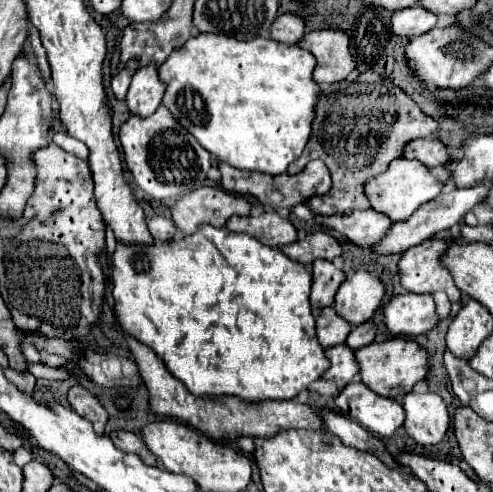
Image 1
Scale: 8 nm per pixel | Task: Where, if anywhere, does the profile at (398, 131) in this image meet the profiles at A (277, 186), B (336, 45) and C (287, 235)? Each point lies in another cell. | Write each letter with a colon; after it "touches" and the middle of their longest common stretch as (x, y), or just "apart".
A: touches (327, 169)
B: touches (338, 81)
C: apart

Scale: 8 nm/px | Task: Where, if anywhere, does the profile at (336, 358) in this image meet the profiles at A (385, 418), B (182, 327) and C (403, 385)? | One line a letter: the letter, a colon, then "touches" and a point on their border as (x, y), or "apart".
A: touches (349, 382)
B: touches (328, 360)
C: touches (357, 363)

